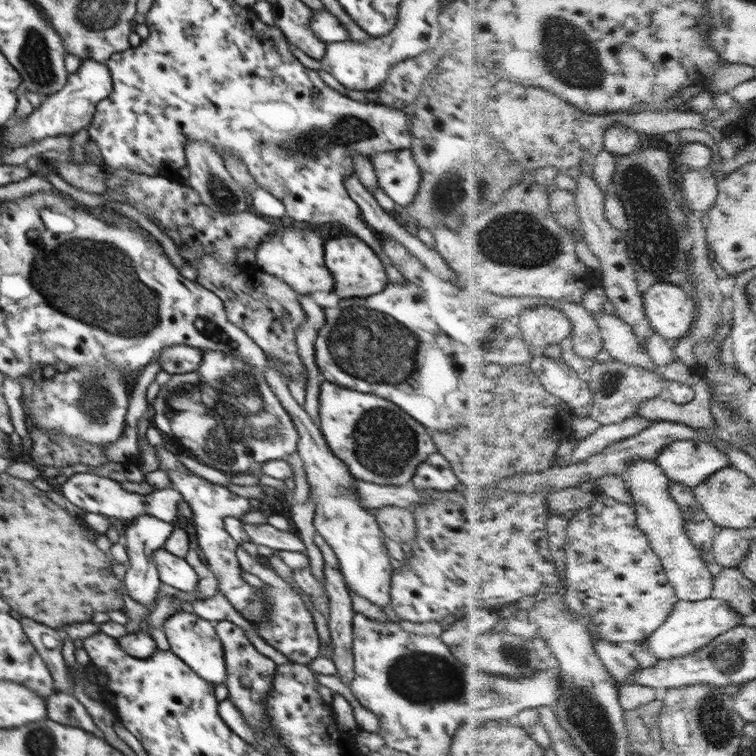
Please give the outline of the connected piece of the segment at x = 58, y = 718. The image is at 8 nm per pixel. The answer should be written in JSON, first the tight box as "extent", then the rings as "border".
{"extent":[46,691,102,738],"border":[[[55,691],[47,698],[46,703],[47,716],[50,720],[66,724],[66,726],[78,726],[78,728],[102,738],[102,731],[72,693]]]}

